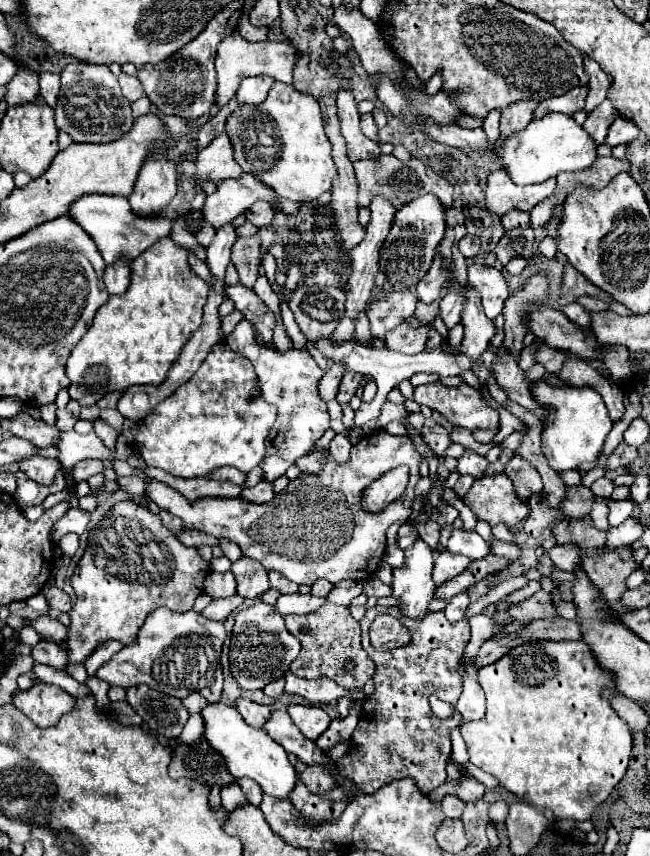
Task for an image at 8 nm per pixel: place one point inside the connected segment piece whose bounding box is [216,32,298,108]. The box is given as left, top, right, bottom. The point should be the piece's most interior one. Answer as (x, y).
(237, 58)

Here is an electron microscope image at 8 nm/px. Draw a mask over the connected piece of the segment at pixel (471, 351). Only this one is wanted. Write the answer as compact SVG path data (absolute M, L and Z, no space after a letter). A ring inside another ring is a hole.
M470 284L466 288L466 304L464 304L464 312L462 312L462 324L464 324L464 342L460 344L458 350L474 360L474 374L480 378L482 384L486 384L490 374L486 368L480 366L478 358L490 346L490 340L496 334L496 326L494 326L494 320L486 318L486 314L482 312L480 296L478 296L478 292L474 292L474 288Z

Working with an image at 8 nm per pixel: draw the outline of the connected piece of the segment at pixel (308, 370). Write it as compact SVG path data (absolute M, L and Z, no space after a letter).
M244 320L238 322L236 328L228 334L226 344L234 352L246 356L252 362L264 402L274 404L278 408L276 422L270 428L270 434L266 440L266 458L260 464L264 470L264 478L274 482L276 478L286 474L286 470L294 466L298 458L312 452L316 442L324 436L326 428L330 426L326 402L318 396L318 382L324 372L308 352L290 350L282 354L282 352L276 352L270 344L260 344L254 328Z

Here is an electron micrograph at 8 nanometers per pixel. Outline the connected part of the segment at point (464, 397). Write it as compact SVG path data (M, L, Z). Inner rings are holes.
M440 382L422 384L414 388L414 396L420 406L442 412L450 424L458 424L468 430L498 426L498 410L486 404L482 394L466 382L454 388Z

